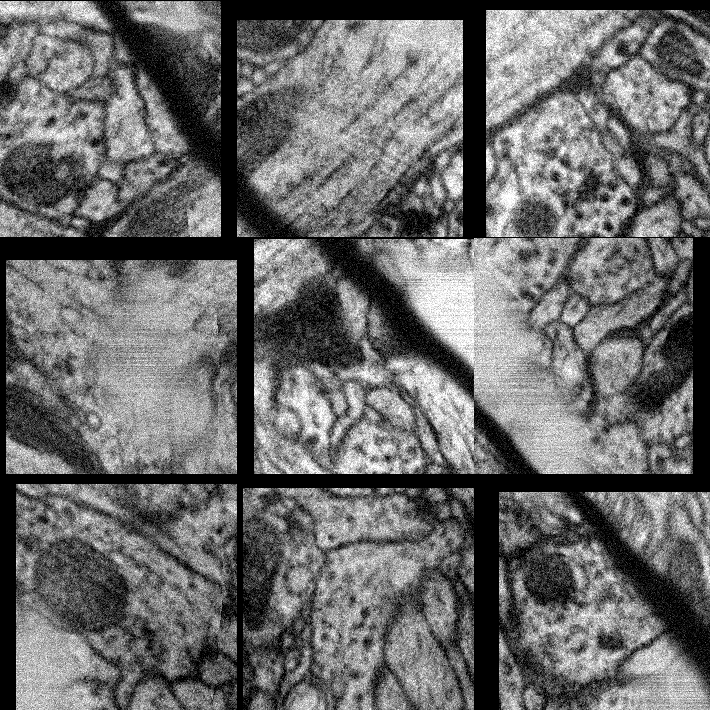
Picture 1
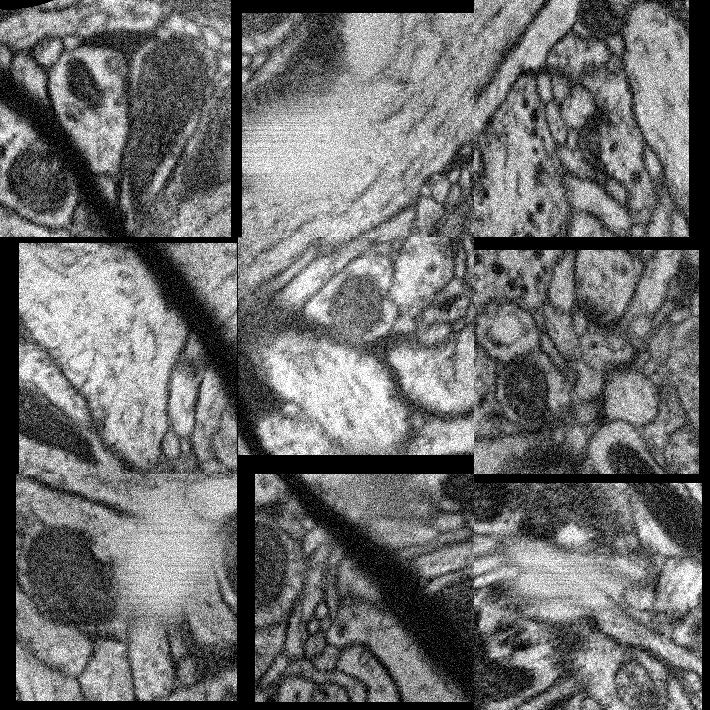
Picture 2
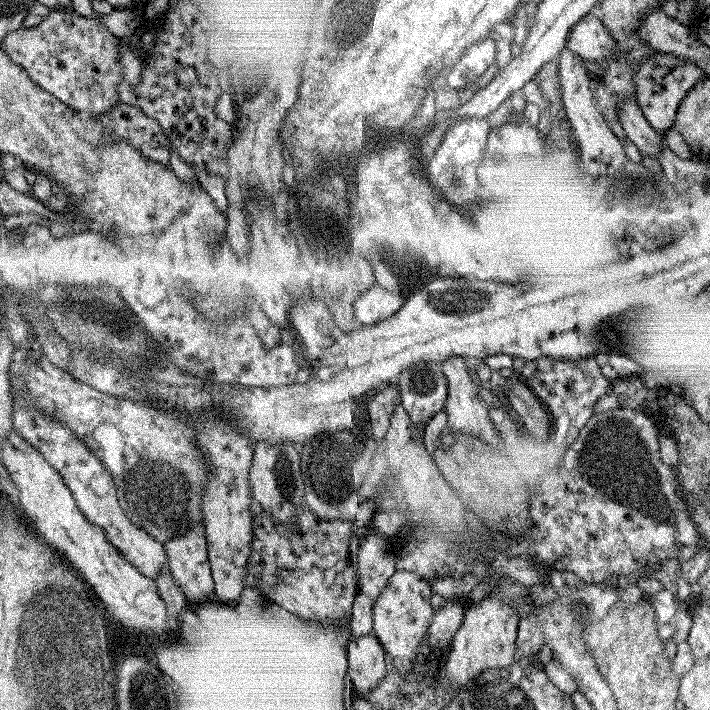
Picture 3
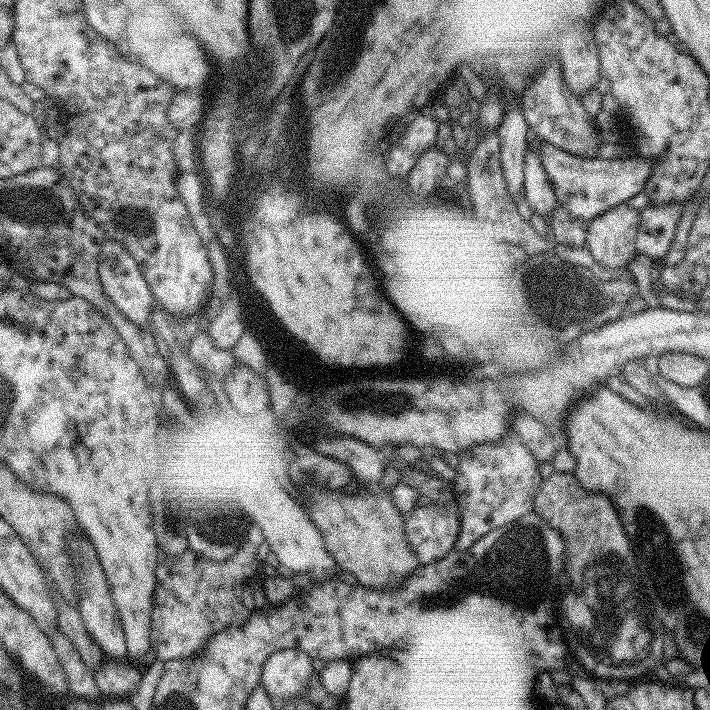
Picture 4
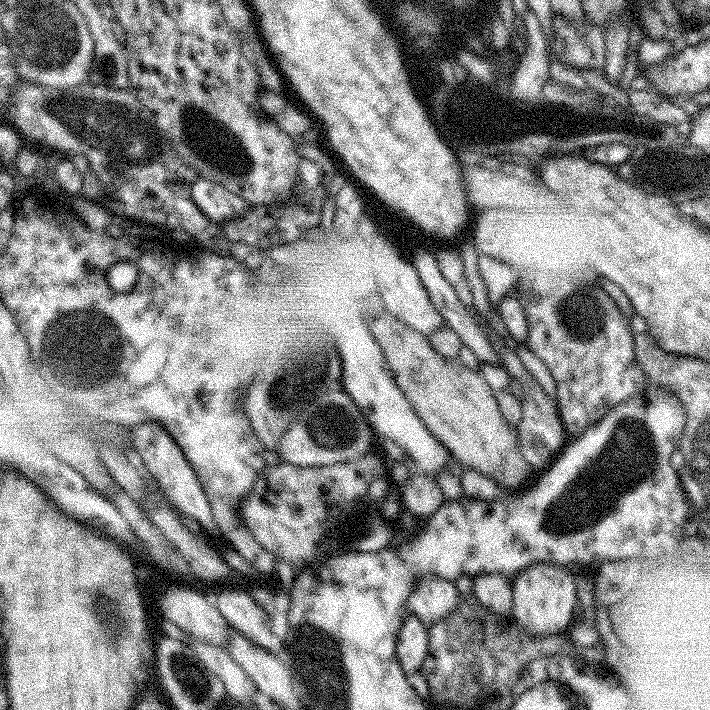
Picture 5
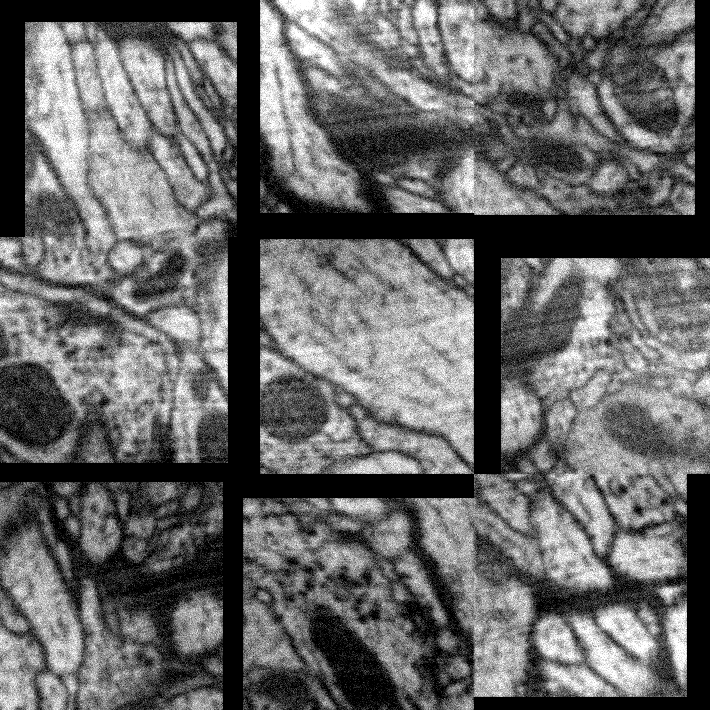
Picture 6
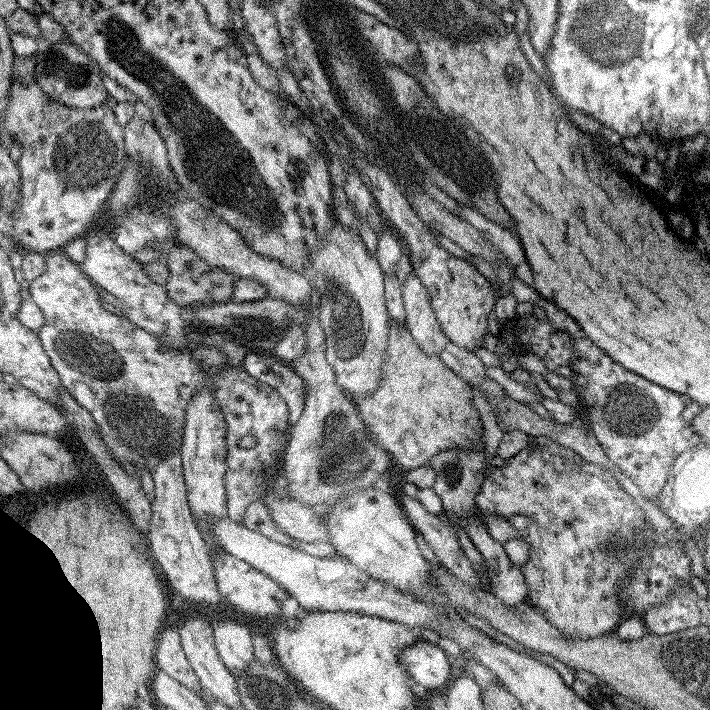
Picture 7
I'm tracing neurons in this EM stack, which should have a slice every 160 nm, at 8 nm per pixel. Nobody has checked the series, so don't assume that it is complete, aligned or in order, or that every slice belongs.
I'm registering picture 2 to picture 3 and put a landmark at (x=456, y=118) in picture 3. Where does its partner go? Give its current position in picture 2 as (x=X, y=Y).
(x=371, y=237)

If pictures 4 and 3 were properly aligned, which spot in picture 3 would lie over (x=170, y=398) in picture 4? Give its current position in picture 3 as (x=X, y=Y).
(x=291, y=334)

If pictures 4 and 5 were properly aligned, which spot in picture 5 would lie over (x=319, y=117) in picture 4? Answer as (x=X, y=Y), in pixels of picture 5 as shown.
(x=388, y=41)

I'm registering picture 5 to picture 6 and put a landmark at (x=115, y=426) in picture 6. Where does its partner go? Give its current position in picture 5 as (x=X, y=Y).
(x=180, y=361)

